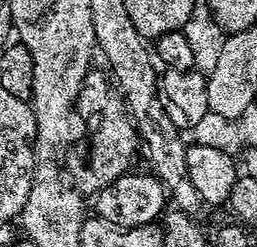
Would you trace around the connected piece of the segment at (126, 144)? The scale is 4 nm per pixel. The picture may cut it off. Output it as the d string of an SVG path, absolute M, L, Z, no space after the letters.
M91 68L86 73L84 84L78 93L77 113L86 121L86 130L90 133L90 147L86 150L86 159L71 168L73 185L79 194L93 196L99 190L108 188L112 180L120 180L120 176L131 173L134 157L139 157L140 143L138 129L126 108L122 95L115 83L108 77L105 69Z

